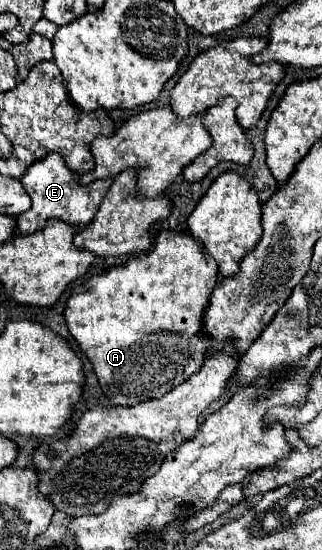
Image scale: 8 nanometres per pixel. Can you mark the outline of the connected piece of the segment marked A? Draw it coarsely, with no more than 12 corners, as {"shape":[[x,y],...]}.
{"shape":[[188,233],[78,285],[64,319],[112,405],[198,373],[218,265]]}

